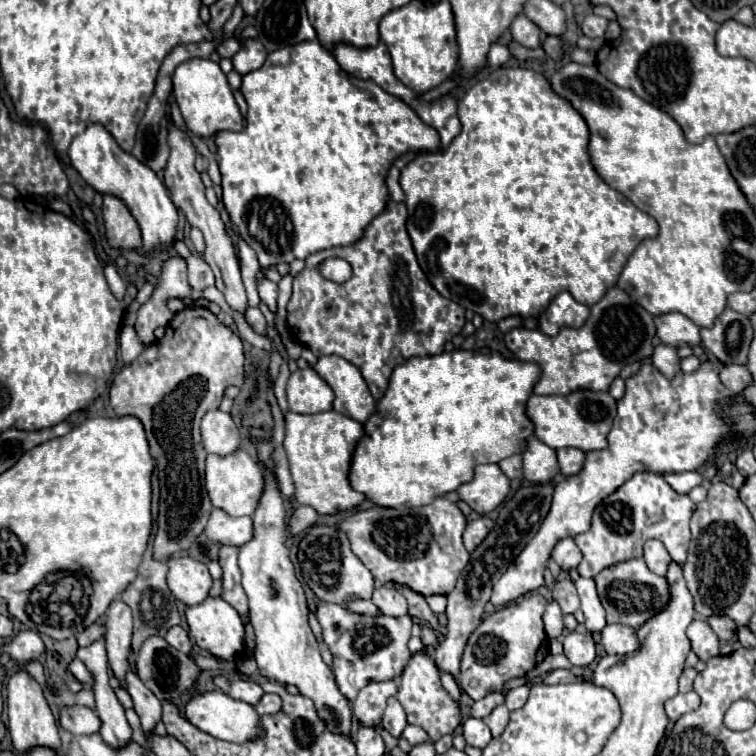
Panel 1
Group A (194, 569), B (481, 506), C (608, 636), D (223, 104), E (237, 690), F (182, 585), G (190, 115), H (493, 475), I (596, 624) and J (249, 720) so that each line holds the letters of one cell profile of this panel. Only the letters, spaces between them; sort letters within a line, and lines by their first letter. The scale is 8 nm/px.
A F
B H
C
D G
E
I
J

